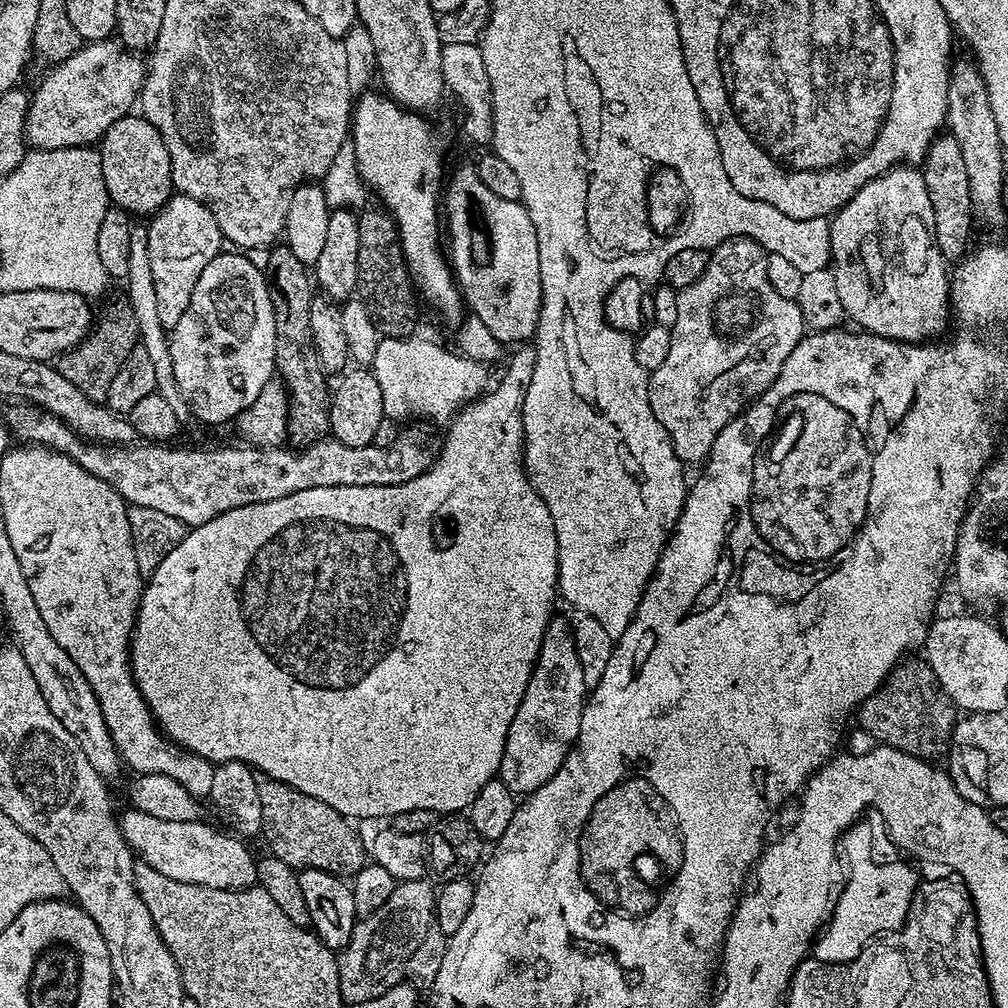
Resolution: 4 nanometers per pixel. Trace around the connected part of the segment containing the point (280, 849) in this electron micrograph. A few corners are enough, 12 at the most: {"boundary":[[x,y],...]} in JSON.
{"boundary":[[257,775],[262,840],[291,868],[351,878],[353,821]]}

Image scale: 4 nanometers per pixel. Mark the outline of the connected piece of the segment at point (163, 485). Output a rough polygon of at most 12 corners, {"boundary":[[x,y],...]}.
{"boundary":[[12,406],[25,445],[189,529],[314,486],[398,486],[428,440],[172,448],[82,440]]}

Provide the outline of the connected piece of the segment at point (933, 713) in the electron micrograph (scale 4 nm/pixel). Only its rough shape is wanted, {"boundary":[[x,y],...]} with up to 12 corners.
{"boundary":[[901,659],[858,706],[877,745],[943,757],[958,709]]}

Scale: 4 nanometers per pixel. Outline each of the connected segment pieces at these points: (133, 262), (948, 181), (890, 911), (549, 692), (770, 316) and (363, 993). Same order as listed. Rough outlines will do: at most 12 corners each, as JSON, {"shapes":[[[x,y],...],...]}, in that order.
{"shapes":[[[147,227],[130,230],[128,305],[154,362],[156,391],[184,422],[190,409],[174,382],[169,329],[157,313]],[[958,138],[922,161],[930,227],[945,261],[969,251],[972,199]],[[864,804],[832,836],[836,900],[812,936],[820,958],[852,960],[896,930],[916,870],[874,868]],[[572,624],[546,626],[498,778],[558,774],[589,691]],[[747,238],[676,293],[648,405],[685,465],[806,334]],[[431,879],[401,880],[338,952],[345,1005],[382,998],[436,919]]]}

